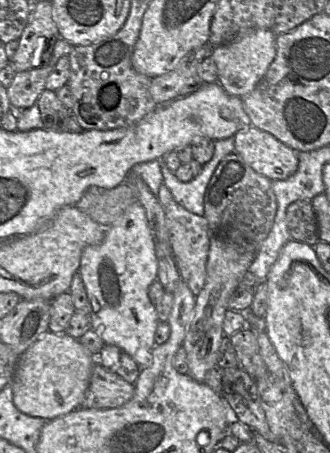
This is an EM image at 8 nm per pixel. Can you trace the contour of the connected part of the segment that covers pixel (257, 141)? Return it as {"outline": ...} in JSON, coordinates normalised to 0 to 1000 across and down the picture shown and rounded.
{"outline":[[[758,276],[709,298],[709,336],[718,338],[779,382],[827,397],[864,397],[903,373],[900,336],[845,311],[824,296]]]}

